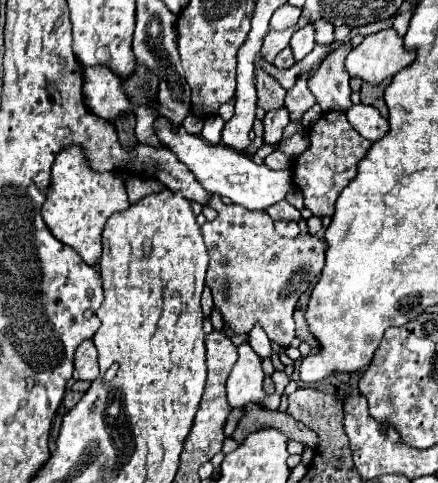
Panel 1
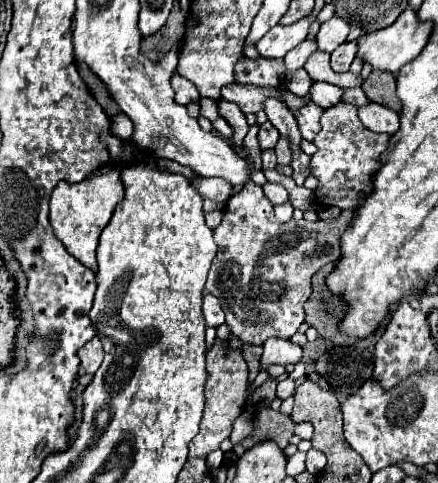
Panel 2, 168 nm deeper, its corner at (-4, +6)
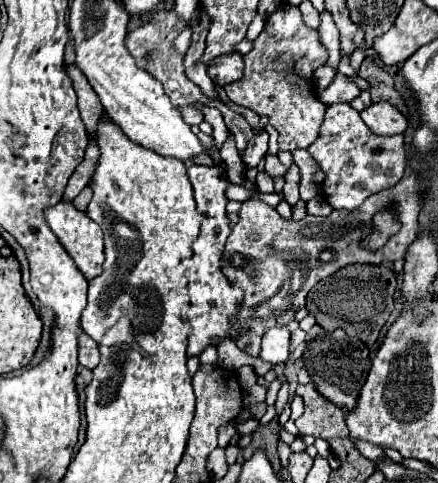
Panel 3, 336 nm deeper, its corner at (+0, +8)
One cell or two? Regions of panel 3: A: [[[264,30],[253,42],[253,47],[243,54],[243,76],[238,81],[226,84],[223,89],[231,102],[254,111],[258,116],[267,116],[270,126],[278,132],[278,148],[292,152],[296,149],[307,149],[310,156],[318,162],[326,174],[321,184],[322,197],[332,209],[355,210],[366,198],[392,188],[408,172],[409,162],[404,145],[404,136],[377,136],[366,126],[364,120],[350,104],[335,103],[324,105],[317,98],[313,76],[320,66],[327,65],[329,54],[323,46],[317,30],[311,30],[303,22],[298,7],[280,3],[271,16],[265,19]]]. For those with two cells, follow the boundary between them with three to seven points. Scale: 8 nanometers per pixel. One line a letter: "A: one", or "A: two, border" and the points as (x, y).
A: two, border (327, 105), (317, 137), (306, 148)

